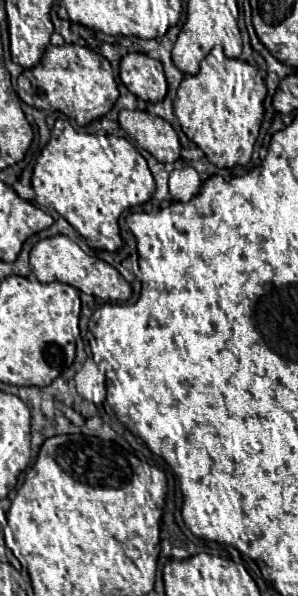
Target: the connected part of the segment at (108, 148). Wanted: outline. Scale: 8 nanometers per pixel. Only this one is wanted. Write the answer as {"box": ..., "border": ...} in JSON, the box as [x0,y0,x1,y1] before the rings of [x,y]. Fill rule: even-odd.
{"box":[33,118,155,252],"border":[[[59,118],[51,140],[33,168],[33,190],[37,206],[57,210],[93,250],[115,252],[123,246],[119,216],[137,204],[147,202],[155,192],[155,180],[147,160],[125,138],[78,131],[67,119]]]}

